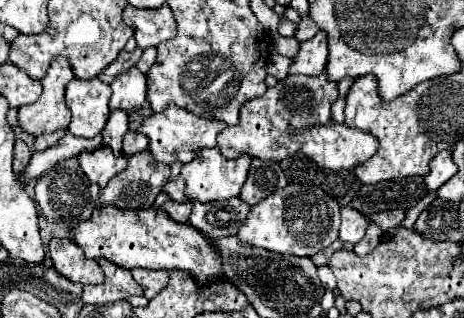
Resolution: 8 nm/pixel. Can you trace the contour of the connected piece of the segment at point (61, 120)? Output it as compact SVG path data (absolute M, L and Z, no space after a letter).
M61 56L53 58L43 84L43 94L37 102L27 104L25 108L19 108L17 120L19 128L31 136L51 134L57 130L67 130L71 122L71 112L65 104L65 86L73 80L73 70L69 68L67 60L61 60Z

